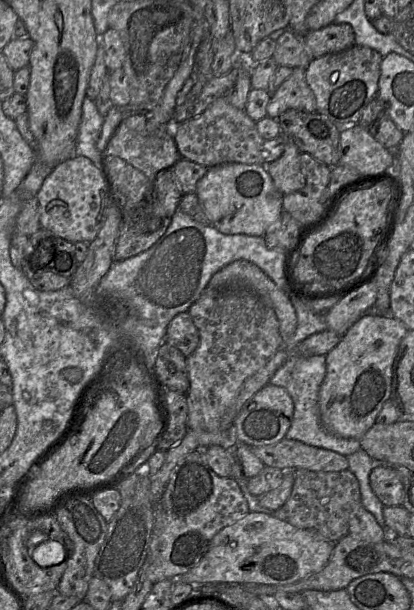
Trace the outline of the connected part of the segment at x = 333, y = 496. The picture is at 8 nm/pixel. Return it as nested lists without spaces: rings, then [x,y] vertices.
[[[348,469],[340,472],[294,470],[291,494],[285,504],[272,511],[272,514],[294,527],[315,531],[326,540],[336,543],[349,534],[350,512],[360,502],[359,482]]]

